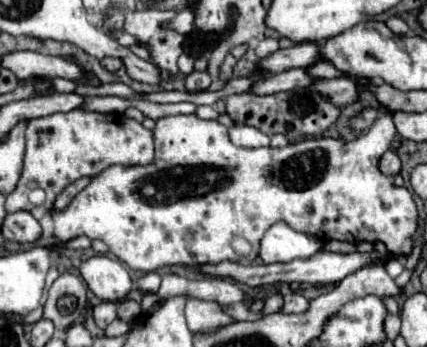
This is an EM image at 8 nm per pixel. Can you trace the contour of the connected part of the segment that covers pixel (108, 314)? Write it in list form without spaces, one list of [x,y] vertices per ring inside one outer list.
[[[102,301],[94,307],[94,319],[96,319],[96,325],[100,329],[106,329],[106,325],[110,325],[118,315],[116,315],[116,309],[118,305],[112,303],[112,301]]]

